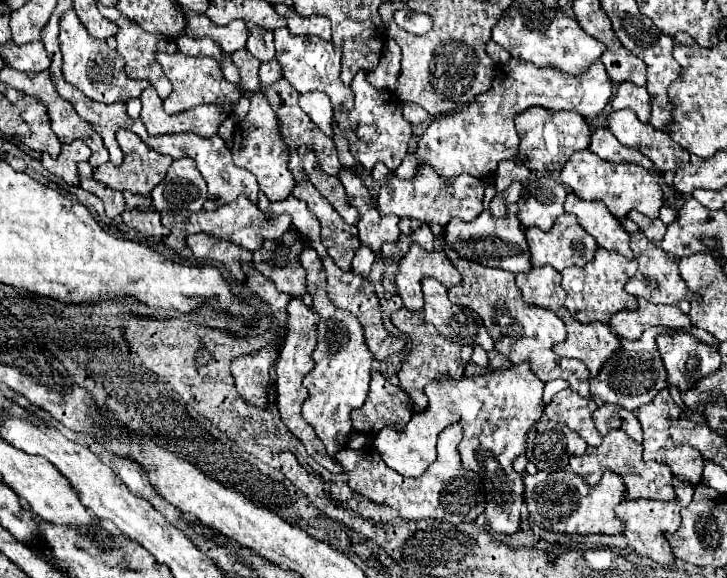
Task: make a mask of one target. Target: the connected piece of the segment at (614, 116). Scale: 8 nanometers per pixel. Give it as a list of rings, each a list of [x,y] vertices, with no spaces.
[[[613,110],[607,118],[607,128],[617,140],[629,148],[641,150],[661,170],[675,170],[679,164],[689,162],[689,154],[671,140],[669,134],[653,130],[653,126],[639,122],[633,110]]]

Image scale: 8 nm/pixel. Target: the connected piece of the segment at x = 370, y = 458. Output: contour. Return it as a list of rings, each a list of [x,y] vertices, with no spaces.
[[[451,424],[439,434],[437,442],[437,460],[417,478],[405,478],[395,470],[385,466],[383,458],[373,450],[371,444],[363,446],[361,450],[339,450],[335,460],[343,464],[345,472],[349,474],[349,486],[355,492],[363,492],[363,496],[371,498],[377,504],[387,504],[401,512],[405,520],[423,520],[423,518],[437,518],[447,520],[451,524],[459,522],[473,522],[485,510],[485,492],[479,486],[477,474],[463,468],[459,458],[459,442],[463,438],[463,430],[459,424]]]

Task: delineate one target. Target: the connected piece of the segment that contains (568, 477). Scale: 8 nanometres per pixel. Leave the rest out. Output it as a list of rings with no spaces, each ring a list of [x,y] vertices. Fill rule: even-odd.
[[[559,470],[553,474],[539,472],[535,476],[525,476],[523,482],[529,516],[541,528],[565,530],[567,534],[619,534],[625,528],[613,510],[625,494],[621,474],[607,470],[597,486],[589,486],[581,476],[569,470]]]

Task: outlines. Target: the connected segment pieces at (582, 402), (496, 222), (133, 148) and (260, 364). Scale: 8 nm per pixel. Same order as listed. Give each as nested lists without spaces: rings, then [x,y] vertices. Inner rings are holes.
[[[565,388],[553,396],[553,400],[545,406],[545,416],[555,422],[565,422],[571,430],[575,430],[589,446],[599,446],[603,436],[597,432],[591,414],[597,410],[593,398],[581,398],[575,390]]]
[[[509,204],[507,216],[503,216],[503,218],[495,218],[489,210],[483,210],[471,222],[463,222],[459,218],[453,218],[445,226],[447,246],[453,248],[459,256],[469,258],[469,260],[479,262],[479,264],[489,266],[489,268],[501,268],[501,270],[509,270],[513,274],[529,272],[531,270],[531,262],[529,262],[531,254],[529,254],[529,246],[525,242],[521,222],[519,222],[517,216],[519,216],[519,206]]]
[[[117,130],[117,142],[123,142],[123,154],[125,154],[125,160],[121,166],[113,166],[111,162],[95,168],[93,172],[93,178],[97,178],[97,182],[103,182],[107,186],[111,186],[113,190],[119,190],[119,192],[133,192],[133,194],[149,194],[159,182],[163,182],[165,178],[165,172],[169,168],[169,164],[173,162],[169,156],[163,156],[163,154],[157,154],[155,150],[149,150],[145,146],[145,142],[129,132],[129,130]]]
[[[267,346],[249,358],[237,358],[237,362],[231,366],[239,394],[247,402],[253,402],[253,406],[267,406],[265,388],[269,388],[269,382],[273,382],[269,368],[275,366],[275,360],[277,348]]]

